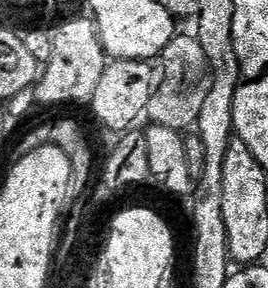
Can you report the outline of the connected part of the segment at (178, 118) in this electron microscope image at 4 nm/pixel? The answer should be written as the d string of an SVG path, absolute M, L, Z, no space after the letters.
M177 33L158 59L158 81L156 95L150 100L148 118L151 125L174 128L188 132L195 127L198 115L202 113L206 95L212 87L212 69L202 52L202 44L191 33Z

